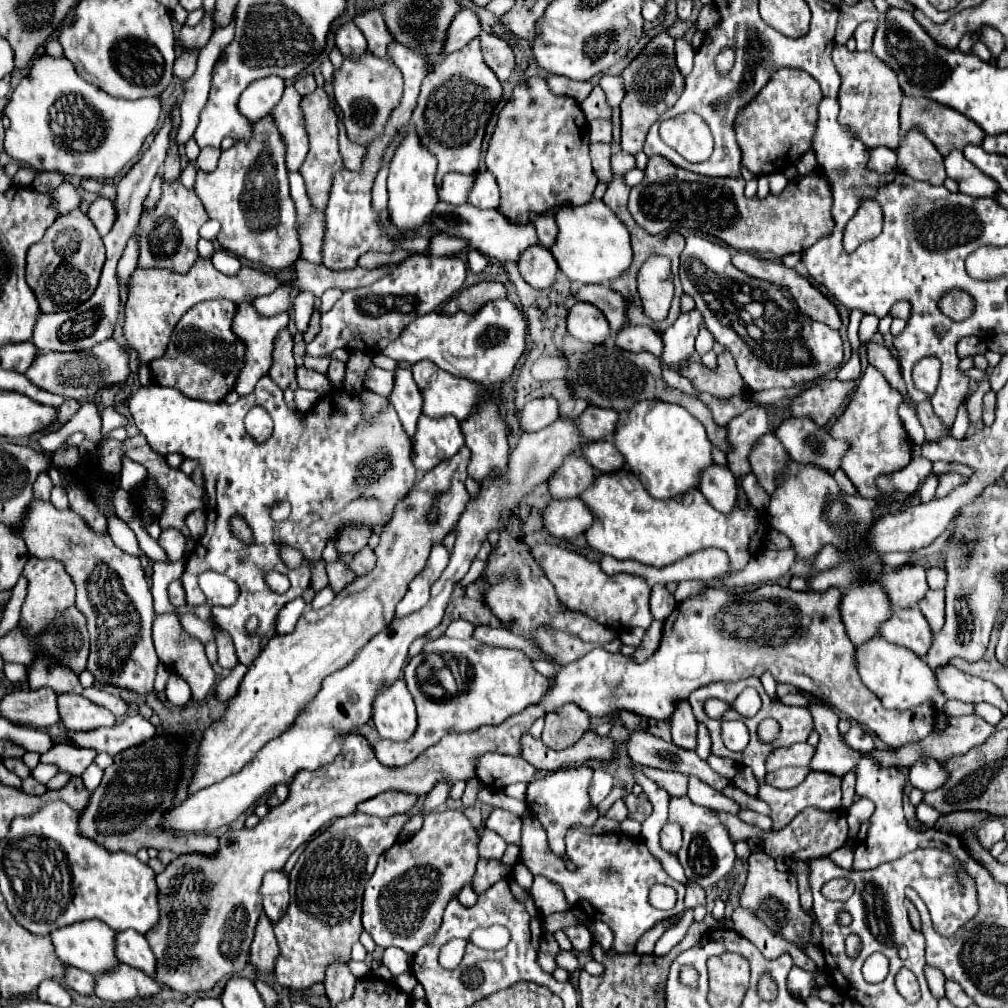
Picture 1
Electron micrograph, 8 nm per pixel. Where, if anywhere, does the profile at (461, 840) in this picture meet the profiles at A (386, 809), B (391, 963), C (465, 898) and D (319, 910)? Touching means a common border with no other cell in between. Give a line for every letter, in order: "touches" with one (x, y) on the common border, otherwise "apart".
A: apart
B: touches (399, 949)
C: touches (462, 887)
D: touches (365, 884)

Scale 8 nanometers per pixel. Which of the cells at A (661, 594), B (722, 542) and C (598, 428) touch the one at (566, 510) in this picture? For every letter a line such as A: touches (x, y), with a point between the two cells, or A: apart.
A: apart
B: touches (589, 511)
C: apart

